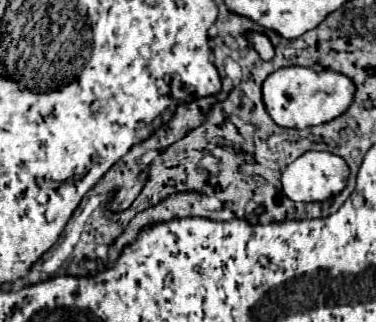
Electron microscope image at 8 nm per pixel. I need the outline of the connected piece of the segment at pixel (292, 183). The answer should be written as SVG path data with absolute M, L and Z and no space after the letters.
M307 151L305 155L301 155L299 159L295 159L291 165L287 165L281 173L281 185L283 185L283 193L291 199L291 201L303 201L303 203L323 203L329 201L331 197L339 195L349 177L349 165L343 157L335 155L335 153L327 153L327 151Z

